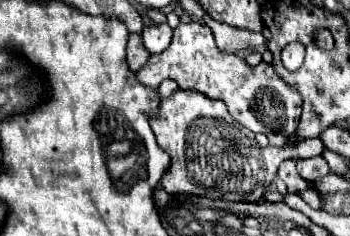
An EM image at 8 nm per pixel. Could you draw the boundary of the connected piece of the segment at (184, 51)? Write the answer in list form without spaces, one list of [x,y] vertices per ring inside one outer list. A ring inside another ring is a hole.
[[[197,21],[179,23],[177,29],[175,29],[175,33],[173,33],[171,45],[163,53],[151,55],[149,61],[147,61],[147,65],[137,71],[137,77],[139,77],[139,81],[143,85],[149,85],[153,89],[157,89],[163,79],[173,79],[173,81],[177,81],[177,85],[181,89],[193,89],[193,91],[205,93],[211,99],[221,99],[221,101],[225,101],[225,105],[229,107],[231,117],[237,123],[241,123],[243,127],[247,127],[253,133],[263,133],[269,139],[269,143],[271,145],[277,145],[277,147],[283,147],[285,145],[285,139],[295,131],[295,125],[297,125],[299,113],[301,113],[301,97],[299,97],[299,93],[295,93],[295,89],[291,85],[287,85],[273,71],[271,65],[259,63],[257,67],[249,67],[245,63],[245,59],[241,59],[239,55],[221,53],[217,49],[217,45],[215,45],[215,39],[213,39],[211,29],[205,23],[197,23]]]

